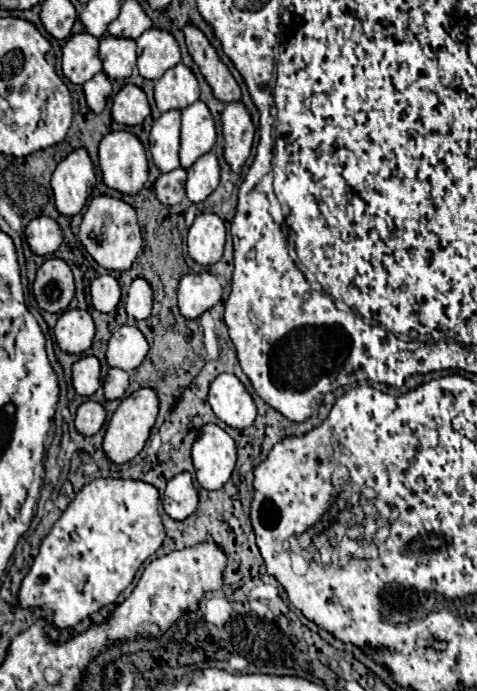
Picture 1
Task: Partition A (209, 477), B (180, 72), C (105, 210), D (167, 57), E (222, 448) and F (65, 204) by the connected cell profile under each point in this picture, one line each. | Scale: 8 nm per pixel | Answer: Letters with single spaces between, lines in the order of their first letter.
A E
B
C
D
F

